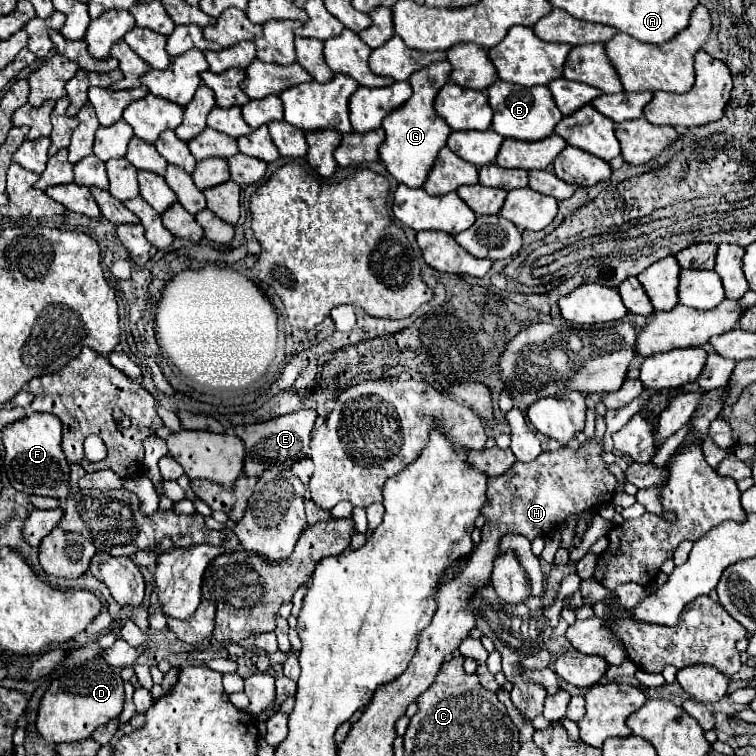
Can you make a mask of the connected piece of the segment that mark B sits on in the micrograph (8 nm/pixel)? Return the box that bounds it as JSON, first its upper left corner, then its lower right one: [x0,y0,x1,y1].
[486,80,562,140]

